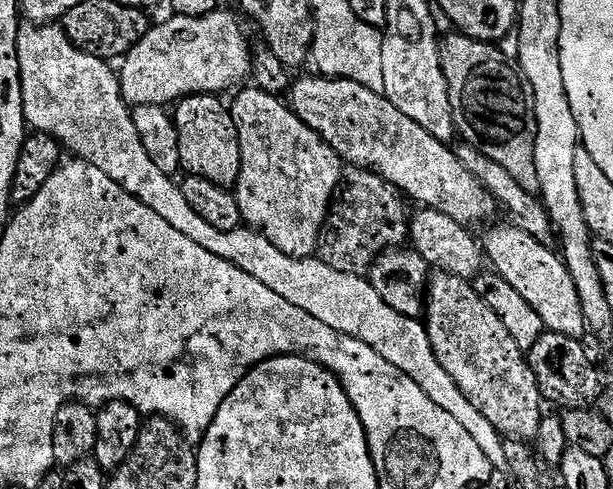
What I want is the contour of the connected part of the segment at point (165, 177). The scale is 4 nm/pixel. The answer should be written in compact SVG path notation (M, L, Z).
M53 22L22 23L17 30L17 57L23 90L23 114L26 125L32 131L54 136L62 149L69 151L70 148L73 151L72 155L76 159L87 160L91 166L99 166L99 170L103 170L103 174L107 174L111 182L123 186L123 190L139 198L143 206L151 206L151 210L155 210L159 218L164 218L169 225L175 226L179 234L191 238L191 242L203 246L203 250L208 250L210 254L223 258L223 262L231 262L231 266L239 266L239 270L247 270L247 274L251 274L258 282L263 282L263 286L275 290L275 294L287 298L287 302L299 306L299 310L307 310L311 318L319 318L319 322L331 326L331 330L339 330L339 334L347 334L351 338L359 338L359 342L367 342L367 346L371 346L375 354L387 358L391 366L403 370L403 374L407 374L407 378L411 378L415 386L419 386L419 390L423 390L423 394L427 394L427 398L435 402L435 406L447 410L447 414L451 414L451 418L455 418L455 422L459 422L459 426L463 426L463 430L471 434L471 439L479 446L479 450L483 450L487 462L491 462L495 470L507 469L507 454L503 454L505 440L499 434L499 430L495 430L495 426L491 426L491 422L487 422L487 418L483 418L483 414L479 414L479 410L475 410L475 406L467 402L467 394L459 390L459 386L455 384L455 378L451 378L451 374L447 374L447 370L439 366L428 337L428 330L421 320L412 320L399 314L399 310L391 310L391 306L387 306L387 302L383 302L383 298L375 294L375 290L369 285L365 276L333 270L331 266L325 265L318 258L285 254L283 250L279 250L279 246L275 246L275 242L271 242L266 236L248 226L235 230L218 230L203 218L199 218L199 214L191 210L187 198L183 198L180 183L172 175L163 173L158 166L155 166L155 163L151 162L151 157L147 154L138 131L135 130L130 105L125 103L121 93L121 77L115 71L114 65L110 61L100 60L98 56L79 50L69 41L64 28Z

